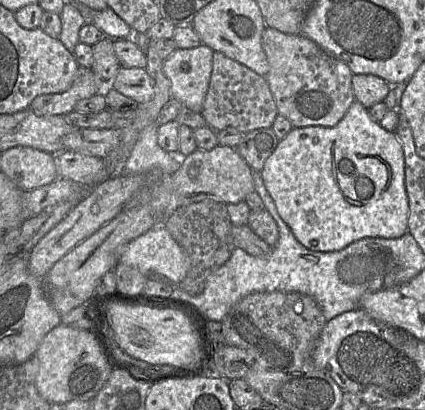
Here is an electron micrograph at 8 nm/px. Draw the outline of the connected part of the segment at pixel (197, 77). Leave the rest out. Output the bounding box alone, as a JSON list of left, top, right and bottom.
[163,45,213,113]

